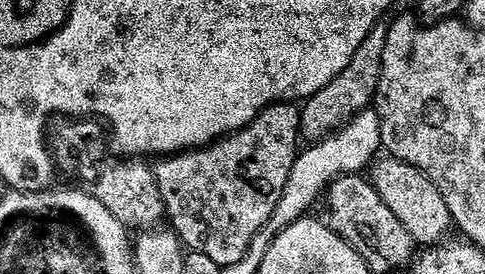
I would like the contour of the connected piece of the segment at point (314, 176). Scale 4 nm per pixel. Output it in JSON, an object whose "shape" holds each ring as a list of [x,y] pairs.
{"shape":[[[372,109],[363,111],[360,115],[356,115],[346,128],[337,132],[334,136],[321,140],[313,147],[315,147],[313,150],[308,149],[305,152],[303,150],[297,156],[284,194],[285,197],[292,197],[296,187],[298,189],[310,187],[314,191],[312,197],[302,197],[302,199],[308,199],[308,201],[304,201],[304,209],[307,212],[321,200],[321,197],[325,194],[325,188],[327,190],[332,182],[335,182],[338,178],[344,178],[345,175],[361,174],[362,169],[371,159],[377,158],[376,153],[379,154],[383,148],[380,116]]]}

